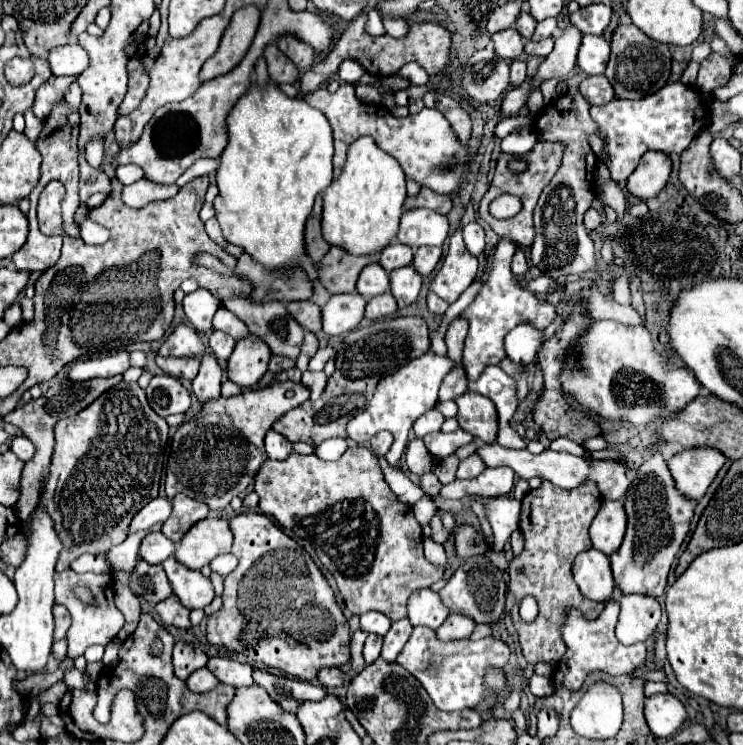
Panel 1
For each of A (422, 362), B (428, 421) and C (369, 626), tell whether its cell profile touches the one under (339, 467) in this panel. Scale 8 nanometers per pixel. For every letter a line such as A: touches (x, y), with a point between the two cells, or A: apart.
A: touches (358, 443)
B: apart
C: touches (378, 612)

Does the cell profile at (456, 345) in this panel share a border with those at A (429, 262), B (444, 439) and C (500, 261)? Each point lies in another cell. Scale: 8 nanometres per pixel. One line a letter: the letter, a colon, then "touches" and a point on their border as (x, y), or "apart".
A: apart
B: apart
C: touches (464, 338)

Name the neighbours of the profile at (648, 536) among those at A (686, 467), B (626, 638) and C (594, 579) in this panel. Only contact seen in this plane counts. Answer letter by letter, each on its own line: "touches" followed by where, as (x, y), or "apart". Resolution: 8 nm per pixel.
A: touches (675, 484)
B: touches (641, 593)
C: touches (612, 571)

